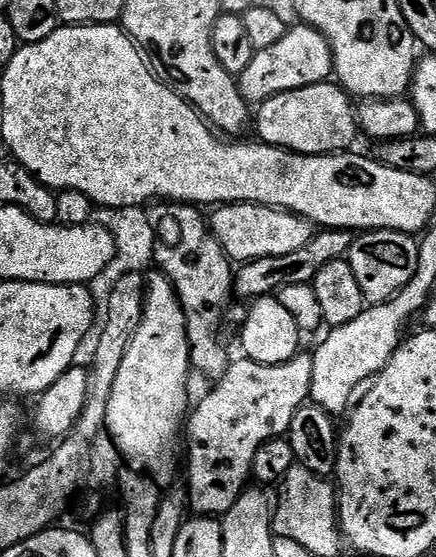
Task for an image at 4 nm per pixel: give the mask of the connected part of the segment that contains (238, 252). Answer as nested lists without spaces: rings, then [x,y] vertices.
[[[227,203],[219,206],[213,216],[209,216],[210,230],[213,231],[216,241],[224,249],[224,253],[235,264],[251,263],[264,257],[284,257],[288,253],[296,253],[296,249],[304,249],[308,241],[316,234],[315,224],[309,219],[294,215],[290,211],[279,211],[277,207],[265,207],[259,203]]]

